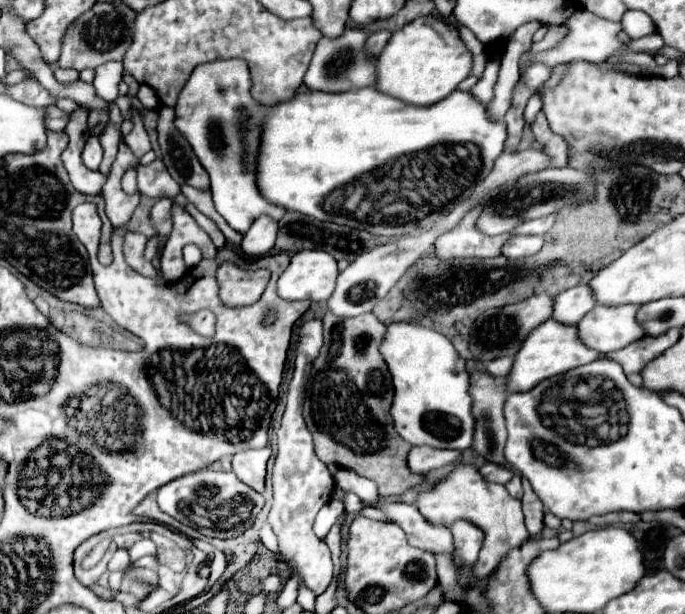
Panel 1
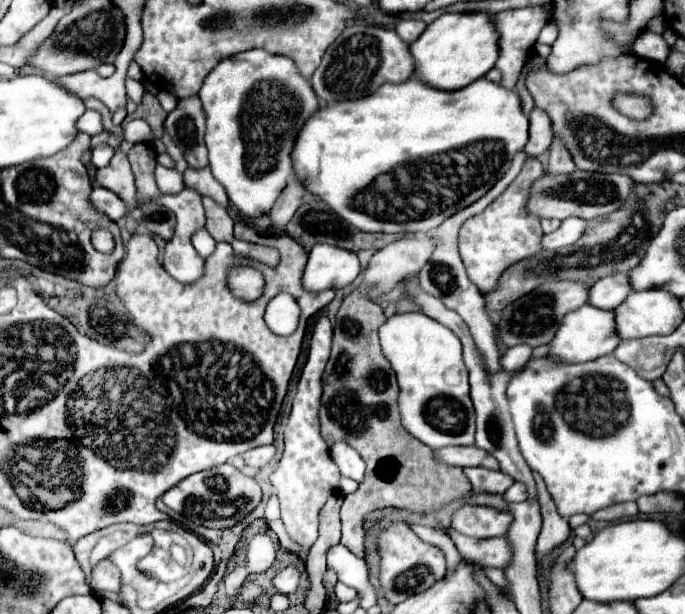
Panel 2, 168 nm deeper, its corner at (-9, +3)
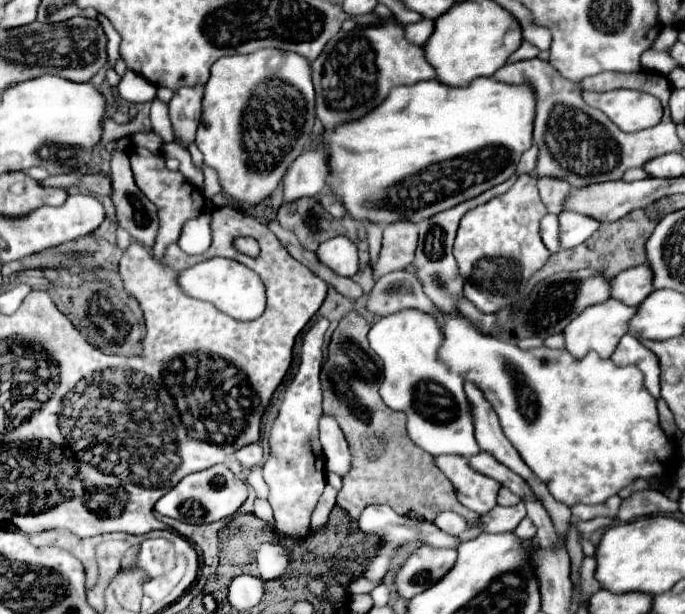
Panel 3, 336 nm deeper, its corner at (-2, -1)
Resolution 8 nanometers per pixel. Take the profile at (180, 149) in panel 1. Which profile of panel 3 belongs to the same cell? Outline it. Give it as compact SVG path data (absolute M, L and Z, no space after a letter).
M193 86L177 90L169 102L169 118L173 124L175 140L185 148L195 142L195 130L201 118L201 98L203 86Z

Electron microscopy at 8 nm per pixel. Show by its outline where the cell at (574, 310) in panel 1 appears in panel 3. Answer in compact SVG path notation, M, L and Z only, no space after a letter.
M647 264L623 270L611 280L611 298L627 302L627 306L637 306L651 292L651 268Z

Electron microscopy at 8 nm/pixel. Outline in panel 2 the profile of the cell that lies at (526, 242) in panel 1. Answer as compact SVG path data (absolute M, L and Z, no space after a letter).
M566 218L558 230L544 236L542 244L546 250L558 250L558 248L570 246L586 232L586 226L588 222L582 218Z

